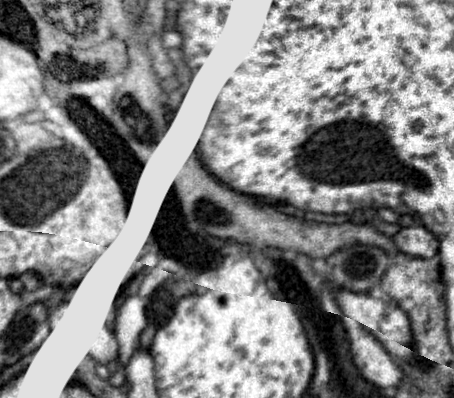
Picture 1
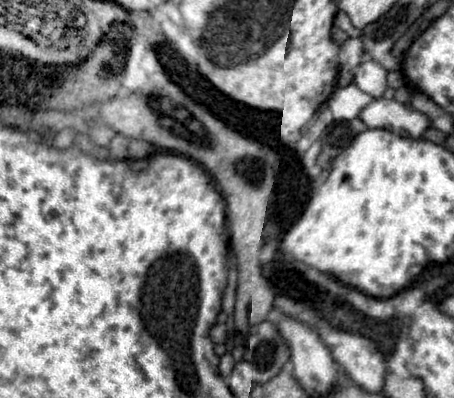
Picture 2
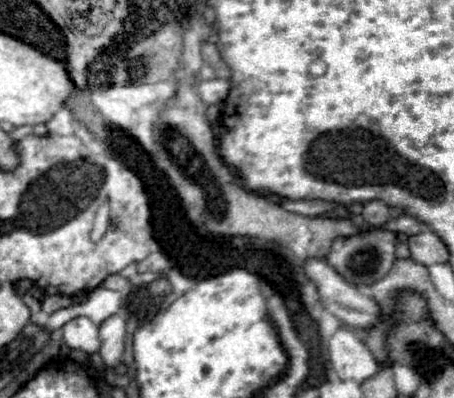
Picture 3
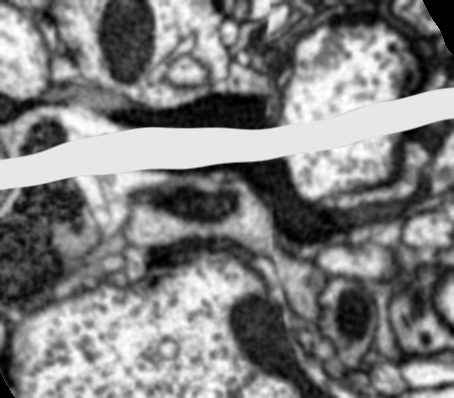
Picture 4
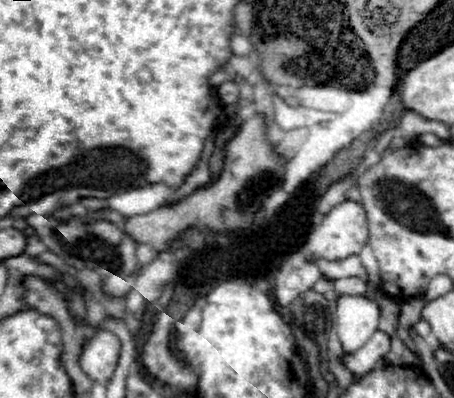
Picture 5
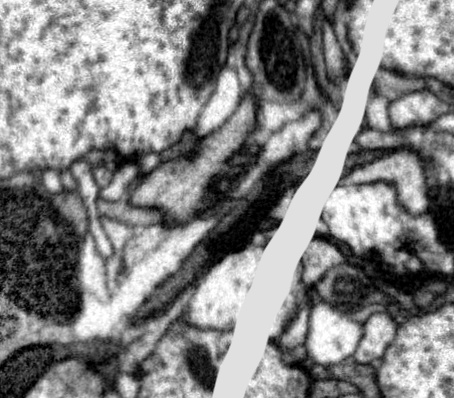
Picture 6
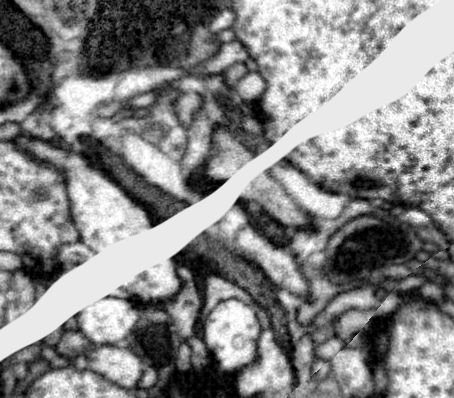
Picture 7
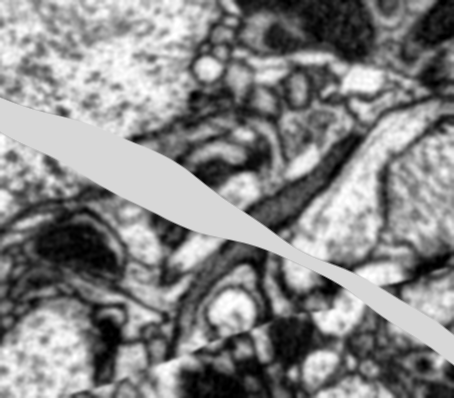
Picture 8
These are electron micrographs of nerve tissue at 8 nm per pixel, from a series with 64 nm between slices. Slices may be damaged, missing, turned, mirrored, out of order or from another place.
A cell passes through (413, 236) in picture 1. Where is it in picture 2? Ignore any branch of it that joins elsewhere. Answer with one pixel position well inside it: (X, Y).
(242, 383)

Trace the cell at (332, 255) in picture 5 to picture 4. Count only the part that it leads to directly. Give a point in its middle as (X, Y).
(185, 73)

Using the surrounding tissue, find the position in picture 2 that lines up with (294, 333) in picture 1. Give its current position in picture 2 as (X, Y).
(347, 274)

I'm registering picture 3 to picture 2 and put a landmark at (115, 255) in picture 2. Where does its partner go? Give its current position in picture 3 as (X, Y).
(316, 92)

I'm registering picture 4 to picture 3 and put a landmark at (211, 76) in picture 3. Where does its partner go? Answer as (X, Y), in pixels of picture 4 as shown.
(116, 259)

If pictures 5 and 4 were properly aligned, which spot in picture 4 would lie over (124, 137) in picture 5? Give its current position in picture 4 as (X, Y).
(231, 338)

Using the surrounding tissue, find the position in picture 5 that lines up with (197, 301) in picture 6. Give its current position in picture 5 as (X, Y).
(347, 200)

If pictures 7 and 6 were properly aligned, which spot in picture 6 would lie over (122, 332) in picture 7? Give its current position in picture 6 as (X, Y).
(342, 323)

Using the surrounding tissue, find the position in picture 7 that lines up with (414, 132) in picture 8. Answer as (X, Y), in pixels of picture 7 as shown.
(22, 151)

